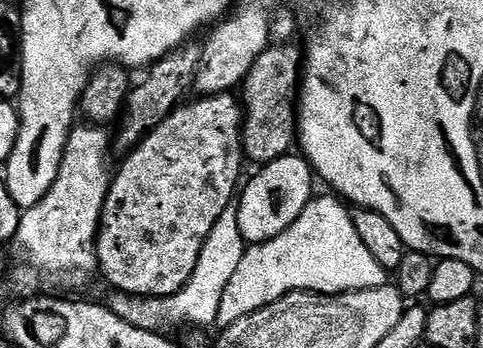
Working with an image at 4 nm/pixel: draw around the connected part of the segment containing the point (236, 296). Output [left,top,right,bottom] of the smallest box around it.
[216,197,387,327]

